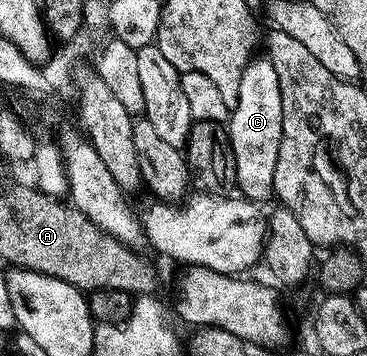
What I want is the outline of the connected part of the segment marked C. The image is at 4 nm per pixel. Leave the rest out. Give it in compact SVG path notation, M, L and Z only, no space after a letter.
M271 57L248 59L240 77L238 100L231 107L226 123L230 147L230 166L236 169L236 186L243 197L257 203L273 197L274 168L280 159L280 141L284 138L284 113L278 72Z

